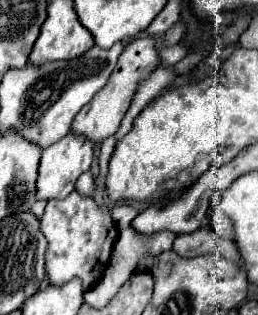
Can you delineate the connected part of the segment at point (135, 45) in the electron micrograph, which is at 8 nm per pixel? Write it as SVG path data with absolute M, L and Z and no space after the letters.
M141 36L141 38L133 40L133 42L129 42L125 46L125 50L121 52L119 62L117 62L117 66L115 66L109 82L75 116L71 130L77 132L77 134L87 136L91 142L101 142L101 140L113 136L117 132L117 128L119 128L121 118L129 110L131 100L133 100L139 84L143 80L147 80L157 70L157 66L159 66L159 54L157 54L157 48L155 48L155 40L151 36Z

